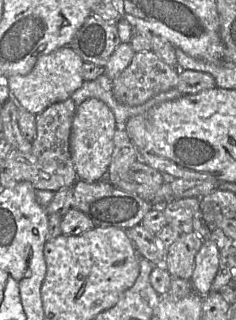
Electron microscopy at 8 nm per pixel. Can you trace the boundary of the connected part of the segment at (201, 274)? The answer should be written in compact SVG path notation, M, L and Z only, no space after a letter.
M207 239L203 241L195 256L195 264L191 283L200 295L207 295L212 291L212 283L216 277L220 264L220 250L216 244Z

